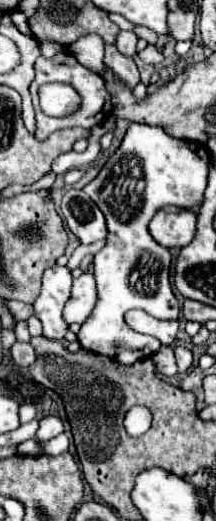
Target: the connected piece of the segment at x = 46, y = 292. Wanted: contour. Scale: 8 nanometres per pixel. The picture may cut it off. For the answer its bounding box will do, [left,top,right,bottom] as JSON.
[34,266,72,340]

